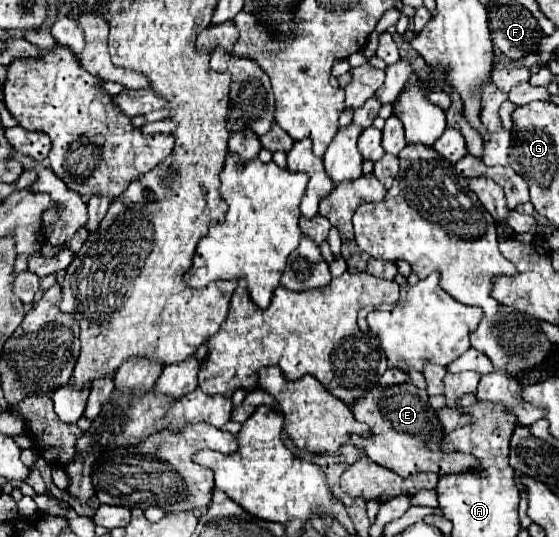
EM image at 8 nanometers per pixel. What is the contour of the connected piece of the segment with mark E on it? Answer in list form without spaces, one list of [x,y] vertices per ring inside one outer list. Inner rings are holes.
[[[412,382],[398,384],[398,386],[376,386],[374,390],[366,392],[350,406],[354,418],[364,422],[370,428],[370,438],[352,436],[354,444],[366,452],[370,460],[388,470],[408,478],[416,472],[436,472],[436,474],[458,474],[462,470],[472,470],[476,464],[472,456],[460,452],[440,452],[438,444],[442,444],[442,426],[436,418],[434,408],[428,402],[426,390],[416,388]]]

